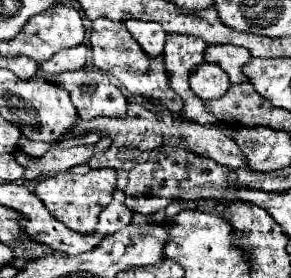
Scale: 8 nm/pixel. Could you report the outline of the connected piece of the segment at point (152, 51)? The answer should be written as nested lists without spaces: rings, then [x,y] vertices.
[[[129,19],[125,21],[125,25],[149,57],[155,59],[163,53],[167,33],[161,29],[161,25],[151,23],[151,21],[137,21],[137,19]]]

